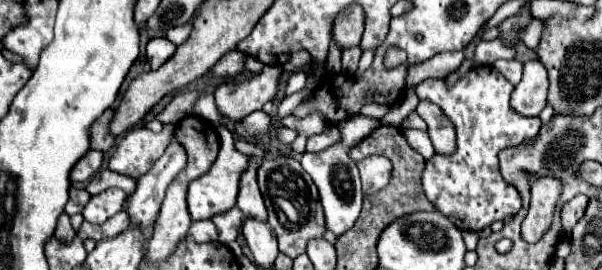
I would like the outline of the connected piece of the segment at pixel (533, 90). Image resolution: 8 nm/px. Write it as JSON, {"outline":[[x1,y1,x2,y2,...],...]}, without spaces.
{"outline":[[531,60,523,66,523,80,511,94,511,108,521,116,539,116,547,104,547,72,539,60]]}

